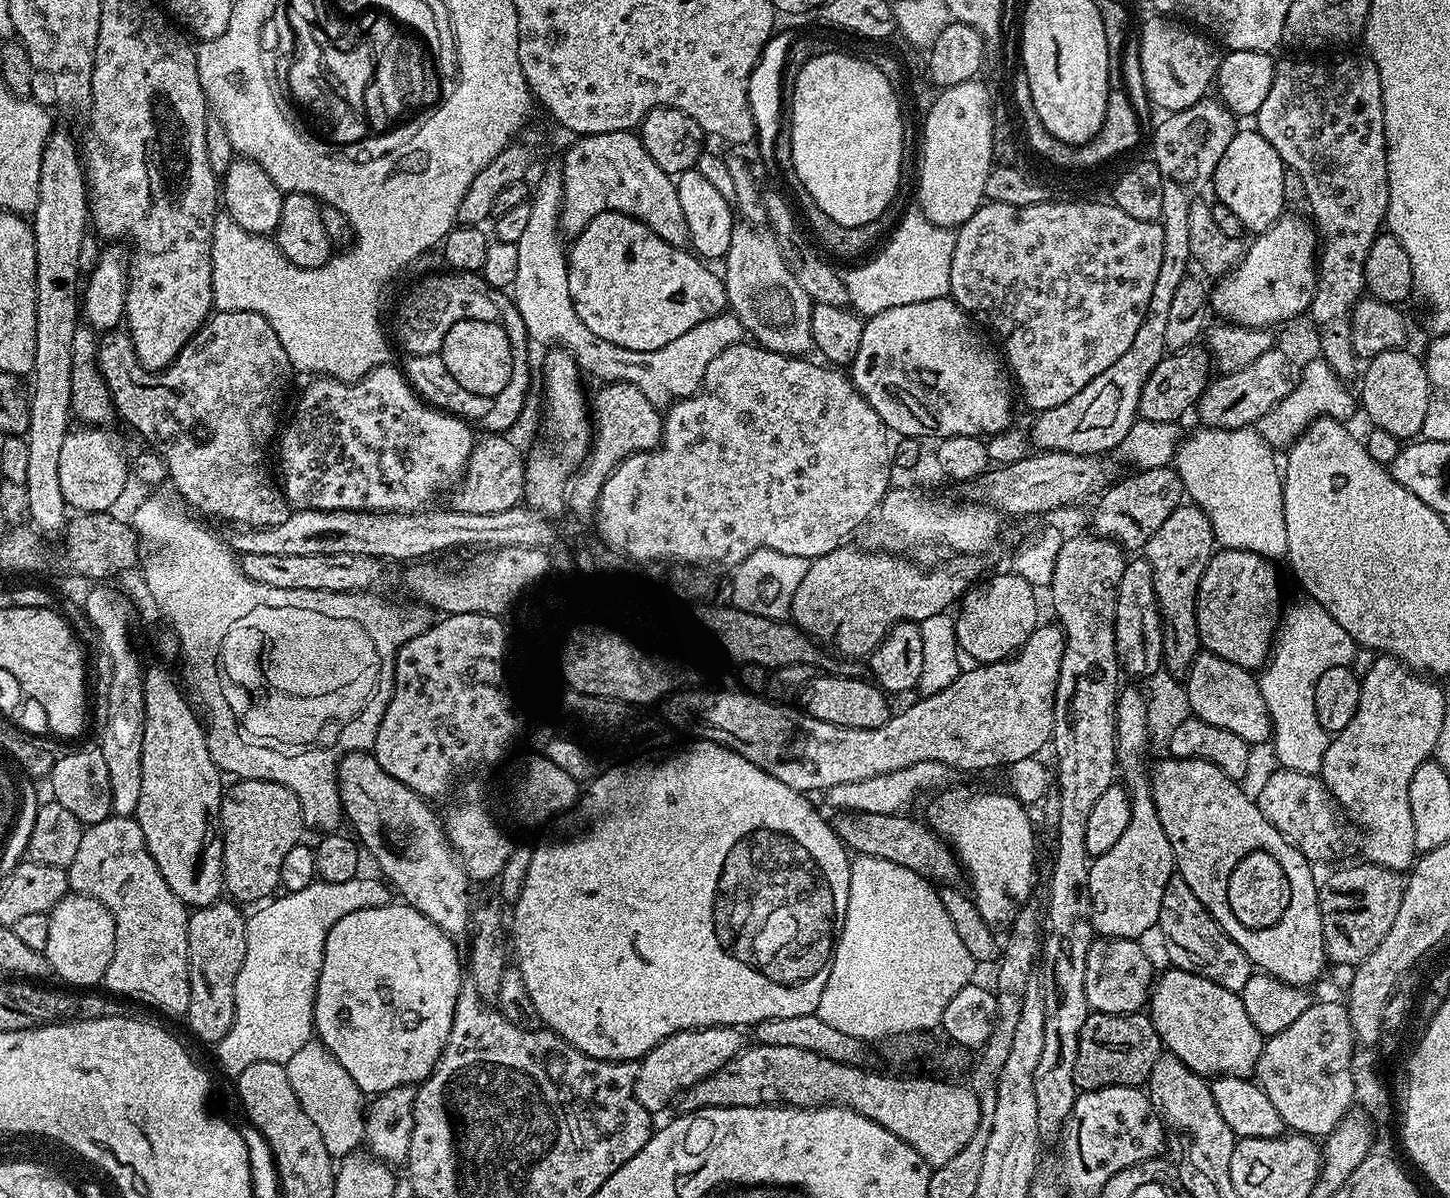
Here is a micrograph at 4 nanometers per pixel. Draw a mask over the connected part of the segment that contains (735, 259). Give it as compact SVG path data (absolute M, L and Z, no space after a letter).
M743 222L737 223L730 234L730 250L722 257L722 279L728 295L728 308L732 315L742 322L745 333L761 348L769 348L771 352L781 352L784 356L803 357L813 351L810 318L812 317L812 299L794 274L790 274L790 266L786 266L786 258L776 245L776 236L767 227L753 226Z

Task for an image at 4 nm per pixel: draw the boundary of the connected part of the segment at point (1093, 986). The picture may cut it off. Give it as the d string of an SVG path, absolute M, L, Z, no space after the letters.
M1093 939L1086 954L1086 998L1092 1012L1105 1012L1123 1016L1129 1012L1140 1012L1149 1003L1154 987L1152 960L1144 953L1139 939L1113 940Z

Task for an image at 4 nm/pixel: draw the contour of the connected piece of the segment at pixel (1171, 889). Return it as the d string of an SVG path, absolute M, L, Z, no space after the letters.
M1173 874L1162 894L1162 910L1158 932L1164 935L1171 967L1206 978L1226 990L1240 994L1254 973L1252 959L1222 930L1220 923L1194 898L1194 890L1186 886L1179 874Z

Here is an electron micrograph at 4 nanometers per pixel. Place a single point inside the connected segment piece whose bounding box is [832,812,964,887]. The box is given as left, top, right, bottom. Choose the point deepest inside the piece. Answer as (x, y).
(897, 838)

